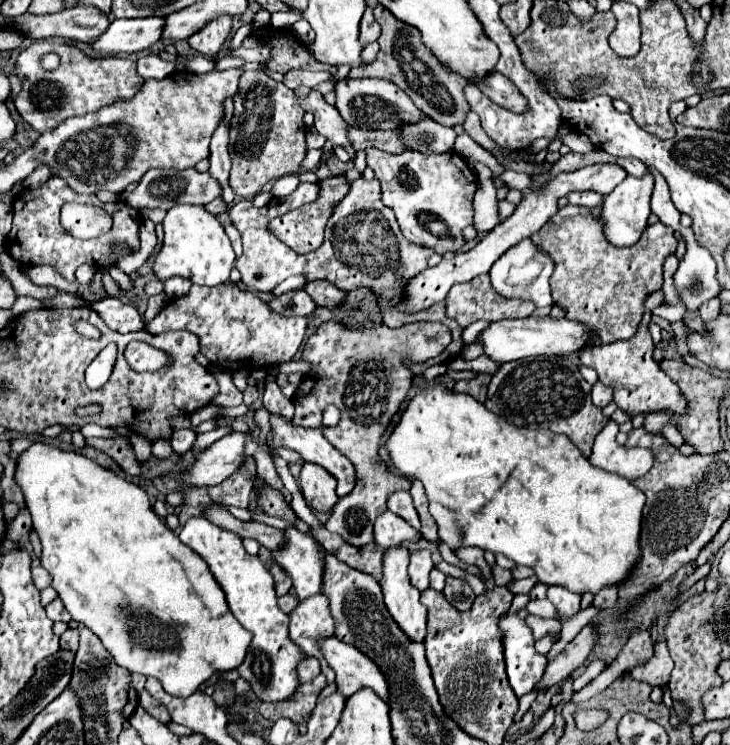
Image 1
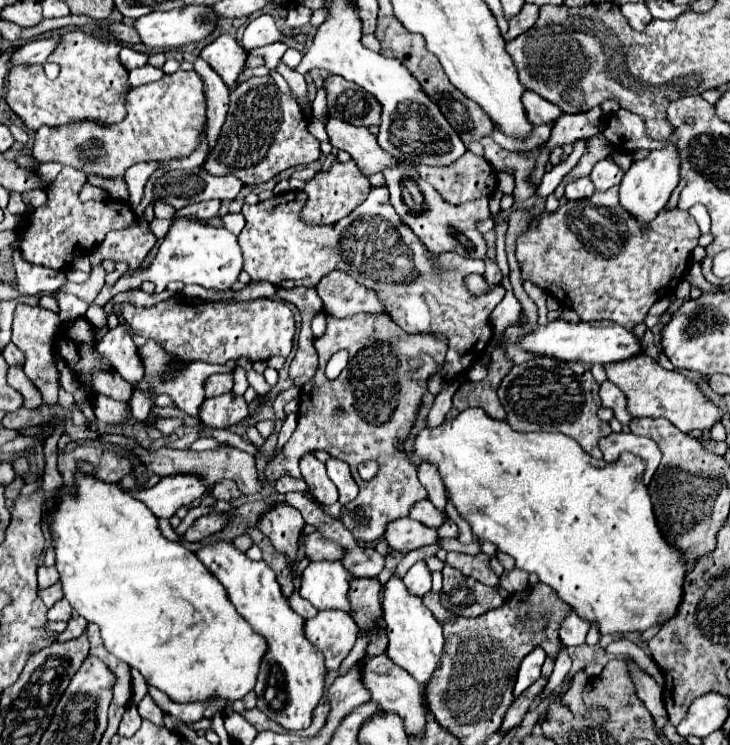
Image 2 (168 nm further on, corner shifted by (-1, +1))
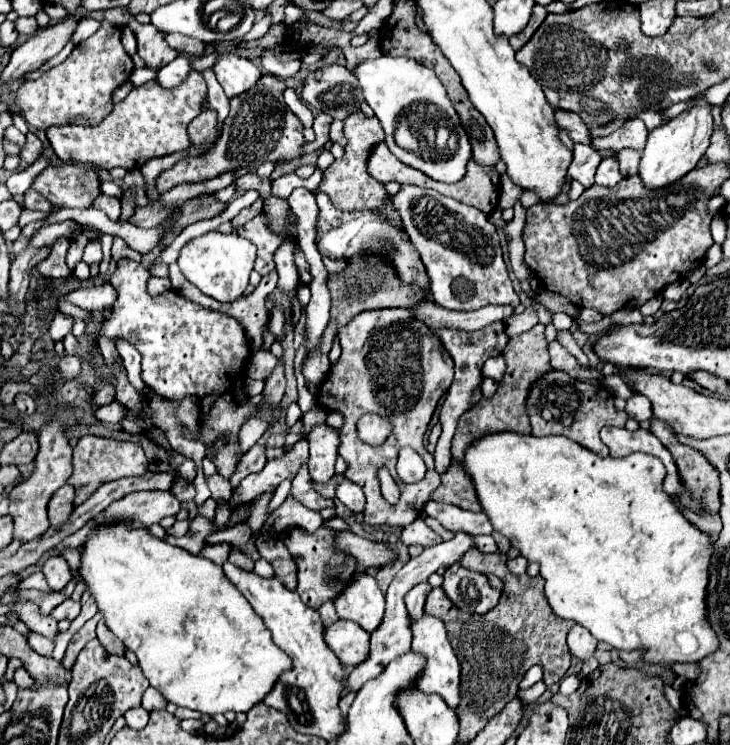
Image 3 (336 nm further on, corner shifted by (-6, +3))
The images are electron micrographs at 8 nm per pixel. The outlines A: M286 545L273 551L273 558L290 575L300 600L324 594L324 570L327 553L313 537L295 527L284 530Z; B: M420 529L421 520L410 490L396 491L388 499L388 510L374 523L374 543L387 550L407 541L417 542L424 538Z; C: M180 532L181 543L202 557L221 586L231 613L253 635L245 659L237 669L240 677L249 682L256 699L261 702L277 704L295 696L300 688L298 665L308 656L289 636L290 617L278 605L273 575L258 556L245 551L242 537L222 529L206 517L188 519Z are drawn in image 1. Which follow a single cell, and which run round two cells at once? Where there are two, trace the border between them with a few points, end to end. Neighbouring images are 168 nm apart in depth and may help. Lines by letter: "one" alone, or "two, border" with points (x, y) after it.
A: one
B: two, border (387, 510), (398, 514), (419, 530)
C: one

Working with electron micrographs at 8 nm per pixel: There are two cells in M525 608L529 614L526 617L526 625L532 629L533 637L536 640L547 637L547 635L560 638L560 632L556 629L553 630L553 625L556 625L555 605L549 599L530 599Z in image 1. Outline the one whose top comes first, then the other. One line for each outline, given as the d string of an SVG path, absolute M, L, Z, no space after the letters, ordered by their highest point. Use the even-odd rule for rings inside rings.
M530 599L530 602L527 603L527 607L525 608L529 615L536 615L537 617L542 617L542 619L555 620L555 605L549 599Z
M527 615L526 625L532 629L533 637L536 640L542 639L542 637L547 637L547 635L554 635L560 638L560 632L558 630L553 630L553 625L556 625L554 619L542 619L542 617L537 617L536 615Z

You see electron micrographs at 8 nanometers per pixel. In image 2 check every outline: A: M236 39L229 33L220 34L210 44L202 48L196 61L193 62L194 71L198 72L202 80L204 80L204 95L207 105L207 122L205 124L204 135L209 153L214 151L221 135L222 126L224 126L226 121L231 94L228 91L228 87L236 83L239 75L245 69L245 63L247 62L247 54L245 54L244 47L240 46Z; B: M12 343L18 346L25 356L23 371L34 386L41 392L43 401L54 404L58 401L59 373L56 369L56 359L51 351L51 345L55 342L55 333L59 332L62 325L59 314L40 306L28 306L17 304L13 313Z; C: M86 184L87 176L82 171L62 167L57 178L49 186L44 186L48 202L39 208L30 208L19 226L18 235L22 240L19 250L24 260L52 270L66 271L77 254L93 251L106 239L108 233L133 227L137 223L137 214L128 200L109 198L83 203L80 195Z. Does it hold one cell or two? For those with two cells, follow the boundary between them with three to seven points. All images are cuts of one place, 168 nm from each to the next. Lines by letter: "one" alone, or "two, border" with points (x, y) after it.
A: two, border (198, 56), (212, 70), (228, 86)
B: one
C: one

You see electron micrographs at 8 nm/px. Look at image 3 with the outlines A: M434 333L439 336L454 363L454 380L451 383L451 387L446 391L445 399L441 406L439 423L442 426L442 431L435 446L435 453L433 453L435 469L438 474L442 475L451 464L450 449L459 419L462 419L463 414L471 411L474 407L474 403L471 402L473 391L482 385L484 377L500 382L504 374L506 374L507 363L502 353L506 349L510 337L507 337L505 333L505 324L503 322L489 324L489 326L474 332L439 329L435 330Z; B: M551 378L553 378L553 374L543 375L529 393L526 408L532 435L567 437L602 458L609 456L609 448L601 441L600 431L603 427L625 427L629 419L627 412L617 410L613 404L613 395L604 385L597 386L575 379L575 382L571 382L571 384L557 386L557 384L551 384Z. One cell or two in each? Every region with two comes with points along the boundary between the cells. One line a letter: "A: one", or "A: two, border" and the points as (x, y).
A: two, border (501, 355), (489, 357), (484, 362), (481, 369), (484, 376)
B: one

